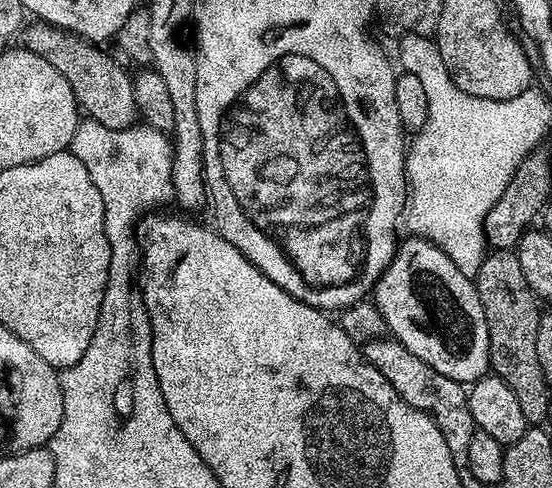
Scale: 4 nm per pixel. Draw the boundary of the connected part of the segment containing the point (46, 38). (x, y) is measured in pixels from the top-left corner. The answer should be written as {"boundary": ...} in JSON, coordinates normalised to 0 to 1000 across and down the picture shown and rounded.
{"boundary":[[[71,39],[56,47],[60,51],[53,49],[40,68],[42,98],[62,105],[62,113],[76,113],[76,121],[83,121],[83,129],[91,129],[91,137],[98,137],[98,145],[105,145],[120,170],[127,170],[139,217],[165,246],[201,264],[234,264],[237,256],[248,254],[250,234],[236,150],[232,158],[230,145],[217,141],[216,129],[199,111],[187,109],[190,102],[183,94],[152,84],[118,59],[101,59]]]}

